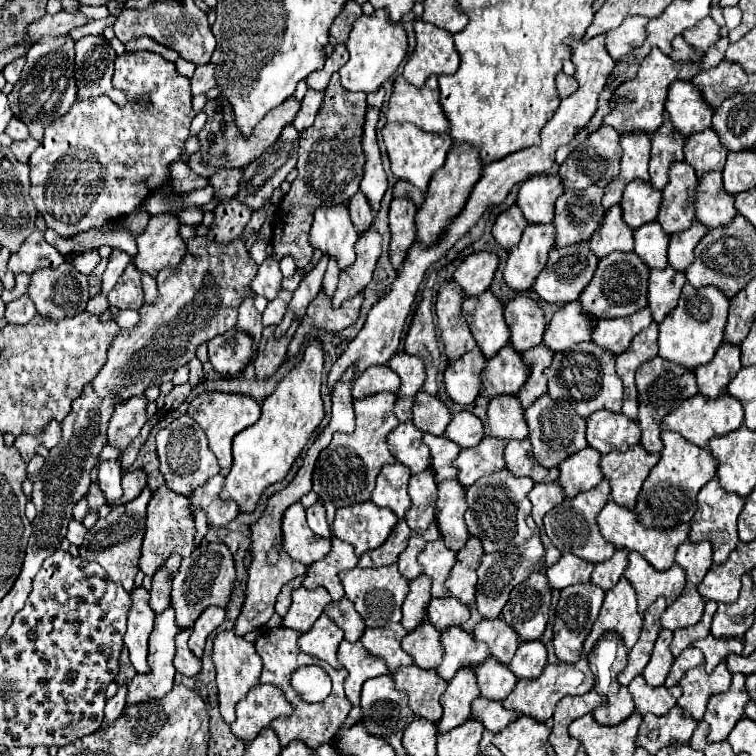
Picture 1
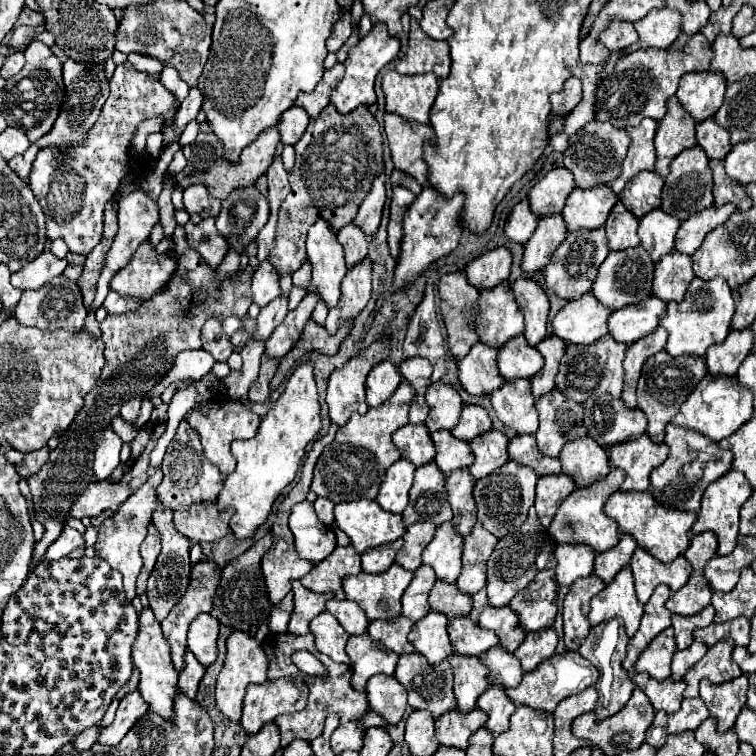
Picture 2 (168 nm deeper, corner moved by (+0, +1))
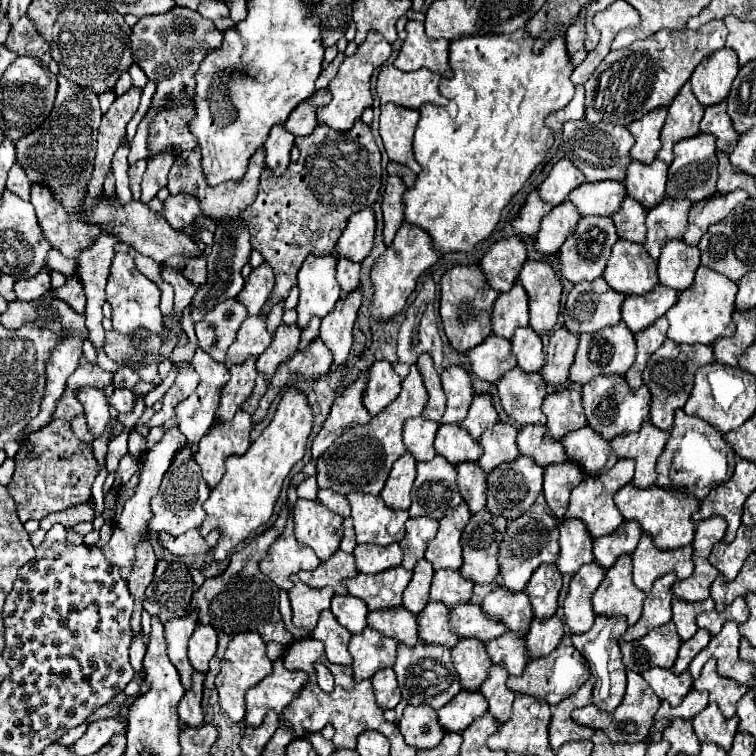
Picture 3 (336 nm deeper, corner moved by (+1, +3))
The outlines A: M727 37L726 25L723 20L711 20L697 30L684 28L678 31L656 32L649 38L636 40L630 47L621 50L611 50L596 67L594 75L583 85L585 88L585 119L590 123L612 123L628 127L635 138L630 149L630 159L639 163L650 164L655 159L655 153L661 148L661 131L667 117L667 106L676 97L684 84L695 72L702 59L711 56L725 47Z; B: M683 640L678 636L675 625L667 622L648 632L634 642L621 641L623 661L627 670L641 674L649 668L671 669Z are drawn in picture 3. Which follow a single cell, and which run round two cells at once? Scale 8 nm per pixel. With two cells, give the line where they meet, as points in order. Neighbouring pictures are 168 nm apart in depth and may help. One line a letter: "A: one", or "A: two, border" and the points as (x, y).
A: two, border (666, 108), (658, 107), (650, 110), (626, 126)
B: one

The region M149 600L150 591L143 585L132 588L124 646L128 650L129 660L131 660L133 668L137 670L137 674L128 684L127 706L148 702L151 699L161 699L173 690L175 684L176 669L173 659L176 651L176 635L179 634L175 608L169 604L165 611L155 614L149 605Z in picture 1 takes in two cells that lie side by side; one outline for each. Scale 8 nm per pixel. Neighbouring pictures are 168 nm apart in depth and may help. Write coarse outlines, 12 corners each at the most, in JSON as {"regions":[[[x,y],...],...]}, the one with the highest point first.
{"regions":[[[143,585],[130,592],[124,646],[137,674],[150,671],[156,614]],[[176,612],[155,616],[150,671],[128,684],[127,706],[168,695],[175,684]]]}

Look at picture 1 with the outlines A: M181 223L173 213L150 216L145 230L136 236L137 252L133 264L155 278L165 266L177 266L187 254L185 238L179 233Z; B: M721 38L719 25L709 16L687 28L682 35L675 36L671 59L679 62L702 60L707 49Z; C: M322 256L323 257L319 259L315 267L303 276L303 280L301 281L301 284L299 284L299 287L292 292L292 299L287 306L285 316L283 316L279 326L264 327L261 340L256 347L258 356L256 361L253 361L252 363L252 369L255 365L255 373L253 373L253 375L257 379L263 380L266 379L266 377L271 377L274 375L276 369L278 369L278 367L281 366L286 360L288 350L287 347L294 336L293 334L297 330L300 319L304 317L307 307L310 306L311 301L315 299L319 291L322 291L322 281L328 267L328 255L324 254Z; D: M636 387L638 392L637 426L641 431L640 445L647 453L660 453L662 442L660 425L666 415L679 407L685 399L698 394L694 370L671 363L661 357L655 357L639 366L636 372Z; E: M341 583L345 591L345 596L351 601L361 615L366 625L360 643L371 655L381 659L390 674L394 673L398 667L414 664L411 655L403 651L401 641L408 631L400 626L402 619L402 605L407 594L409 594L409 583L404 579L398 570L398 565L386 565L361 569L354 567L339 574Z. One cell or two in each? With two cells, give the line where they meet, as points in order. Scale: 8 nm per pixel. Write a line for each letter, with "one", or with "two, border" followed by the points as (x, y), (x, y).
A: one
B: two, border (682, 35), (687, 43), (703, 54)
C: two, border (299, 319), (297, 317), (285, 332), (277, 337), (273, 334), (276, 326)
D: one
E: two, border (399, 622), (389, 622), (383, 626), (366, 628)

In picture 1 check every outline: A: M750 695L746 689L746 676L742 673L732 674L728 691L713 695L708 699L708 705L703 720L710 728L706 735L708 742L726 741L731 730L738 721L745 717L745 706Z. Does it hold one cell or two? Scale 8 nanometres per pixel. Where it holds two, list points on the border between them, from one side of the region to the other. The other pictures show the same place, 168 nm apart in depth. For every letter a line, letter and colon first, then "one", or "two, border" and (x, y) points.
A: one

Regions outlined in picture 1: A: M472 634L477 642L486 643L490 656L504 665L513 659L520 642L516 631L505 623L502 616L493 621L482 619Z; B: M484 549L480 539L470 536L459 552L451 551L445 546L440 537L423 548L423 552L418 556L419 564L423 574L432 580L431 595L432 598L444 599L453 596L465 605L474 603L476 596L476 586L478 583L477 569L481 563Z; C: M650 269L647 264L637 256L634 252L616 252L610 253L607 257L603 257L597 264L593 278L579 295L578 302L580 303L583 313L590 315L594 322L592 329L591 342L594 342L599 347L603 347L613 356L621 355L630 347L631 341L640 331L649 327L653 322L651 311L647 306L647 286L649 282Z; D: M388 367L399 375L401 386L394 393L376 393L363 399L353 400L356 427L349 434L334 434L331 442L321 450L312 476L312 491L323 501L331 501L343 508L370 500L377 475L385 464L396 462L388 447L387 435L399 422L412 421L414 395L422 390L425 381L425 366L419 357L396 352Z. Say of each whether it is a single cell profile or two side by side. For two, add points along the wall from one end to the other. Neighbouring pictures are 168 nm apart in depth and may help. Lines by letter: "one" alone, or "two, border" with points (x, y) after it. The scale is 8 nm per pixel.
A: one
B: two, border (456, 552), (455, 560), (445, 579), (446, 589), (450, 595)
C: two, border (646, 306), (626, 316), (601, 318), (595, 321)
D: two, border (396, 394), (393, 413), (400, 421)

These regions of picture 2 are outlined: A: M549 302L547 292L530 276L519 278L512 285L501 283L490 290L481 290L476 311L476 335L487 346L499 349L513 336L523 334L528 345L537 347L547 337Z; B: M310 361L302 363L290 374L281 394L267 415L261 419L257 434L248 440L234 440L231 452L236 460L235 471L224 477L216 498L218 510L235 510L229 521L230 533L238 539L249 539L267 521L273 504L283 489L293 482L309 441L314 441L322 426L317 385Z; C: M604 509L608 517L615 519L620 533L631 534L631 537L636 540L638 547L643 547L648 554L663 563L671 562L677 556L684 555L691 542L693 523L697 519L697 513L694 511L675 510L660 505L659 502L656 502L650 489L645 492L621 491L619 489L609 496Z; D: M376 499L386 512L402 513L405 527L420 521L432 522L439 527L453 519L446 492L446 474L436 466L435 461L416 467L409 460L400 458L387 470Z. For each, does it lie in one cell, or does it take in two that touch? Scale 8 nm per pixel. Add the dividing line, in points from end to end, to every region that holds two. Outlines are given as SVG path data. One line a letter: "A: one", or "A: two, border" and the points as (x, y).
A: two, border (512, 285), (511, 288), (516, 306), (523, 317), (523, 333)
B: one
C: one
D: two, border (416, 467), (413, 472), (412, 483), (408, 489), (407, 502), (402, 513)

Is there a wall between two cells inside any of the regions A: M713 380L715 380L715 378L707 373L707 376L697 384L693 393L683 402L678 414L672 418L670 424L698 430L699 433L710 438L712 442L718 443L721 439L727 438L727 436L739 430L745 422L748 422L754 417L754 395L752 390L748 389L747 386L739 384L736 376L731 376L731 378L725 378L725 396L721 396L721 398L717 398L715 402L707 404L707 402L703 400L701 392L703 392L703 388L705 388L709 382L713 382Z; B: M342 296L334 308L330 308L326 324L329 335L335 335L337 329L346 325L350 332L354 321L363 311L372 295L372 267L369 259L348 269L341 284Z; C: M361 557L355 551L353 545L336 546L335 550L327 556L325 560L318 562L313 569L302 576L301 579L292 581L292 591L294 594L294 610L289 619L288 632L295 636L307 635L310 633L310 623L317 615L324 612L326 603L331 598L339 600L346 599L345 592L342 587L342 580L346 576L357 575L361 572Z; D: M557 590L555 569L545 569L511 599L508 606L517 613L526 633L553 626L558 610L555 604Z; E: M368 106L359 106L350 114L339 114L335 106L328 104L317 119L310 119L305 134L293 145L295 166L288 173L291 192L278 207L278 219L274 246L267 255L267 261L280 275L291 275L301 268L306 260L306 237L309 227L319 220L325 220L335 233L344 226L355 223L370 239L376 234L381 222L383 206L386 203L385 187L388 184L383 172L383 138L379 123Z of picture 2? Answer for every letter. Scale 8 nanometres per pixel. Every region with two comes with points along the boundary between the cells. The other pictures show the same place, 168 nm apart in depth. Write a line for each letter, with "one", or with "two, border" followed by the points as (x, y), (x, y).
A: one
B: one
C: two, border (299, 579), (308, 589), (318, 592), (330, 591), (334, 596)
D: one
E: two, border (382, 172), (373, 180), (372, 186), (358, 205), (357, 211), (351, 220), (352, 222)

